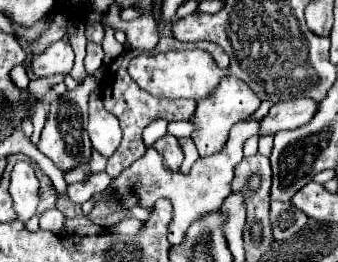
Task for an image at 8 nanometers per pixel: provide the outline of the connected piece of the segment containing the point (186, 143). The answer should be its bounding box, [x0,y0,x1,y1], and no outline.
[179,137,199,174]

